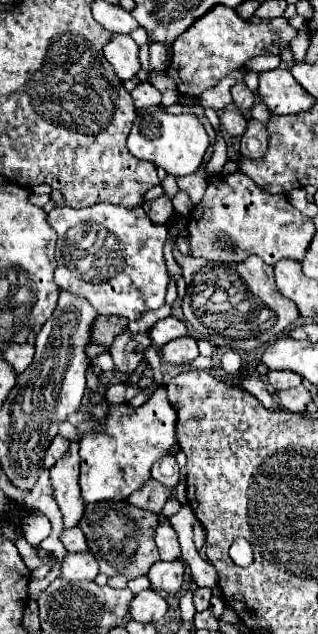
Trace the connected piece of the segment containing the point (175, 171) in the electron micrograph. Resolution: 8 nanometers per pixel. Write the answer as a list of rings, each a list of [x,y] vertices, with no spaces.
[[[159,109],[159,111],[151,111],[151,113],[145,111],[137,115],[127,145],[133,157],[149,161],[155,167],[163,167],[173,177],[181,177],[181,175],[191,175],[199,169],[203,155],[209,147],[209,137],[197,115],[193,113],[169,115],[167,111]]]

